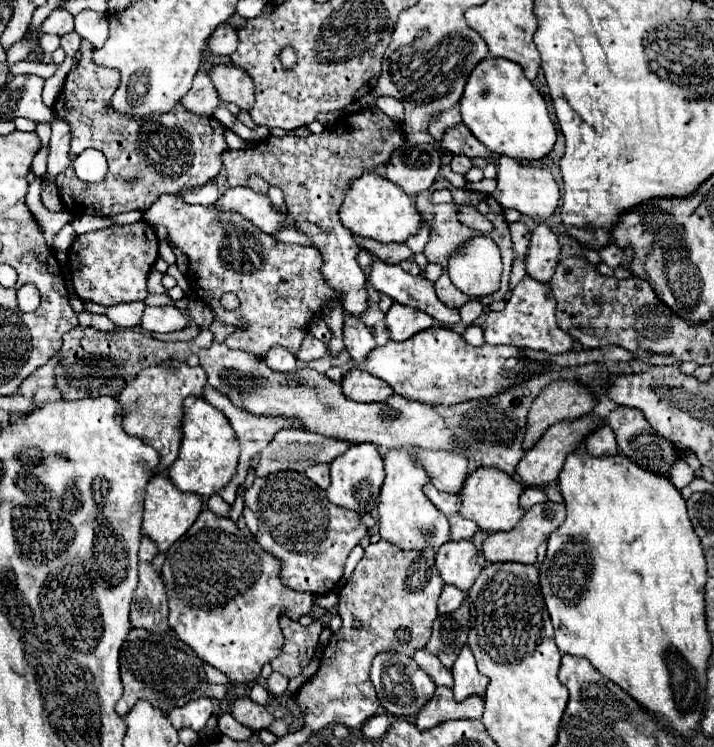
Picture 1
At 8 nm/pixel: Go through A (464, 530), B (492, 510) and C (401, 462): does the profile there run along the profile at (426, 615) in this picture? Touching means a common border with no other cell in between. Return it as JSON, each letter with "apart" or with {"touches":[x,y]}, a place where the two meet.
{"A":"apart","B":"apart","C":{"touches":[406,549]}}

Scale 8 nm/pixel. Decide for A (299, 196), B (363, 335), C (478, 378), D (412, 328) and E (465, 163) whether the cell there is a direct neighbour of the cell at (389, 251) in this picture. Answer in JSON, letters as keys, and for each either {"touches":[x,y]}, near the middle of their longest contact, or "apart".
{"A":{"touches":[356,243]},"B":"apart","C":"apart","D":"apart","E":"apart"}

